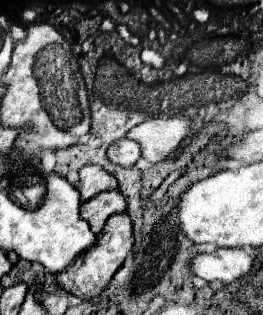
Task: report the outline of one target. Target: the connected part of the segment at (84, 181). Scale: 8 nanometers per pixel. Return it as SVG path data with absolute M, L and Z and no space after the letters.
M84 166L80 170L80 178L78 178L78 182L74 186L78 188L82 202L86 202L86 200L94 198L96 194L100 194L104 190L118 188L118 180L112 174L108 174L104 168Z

